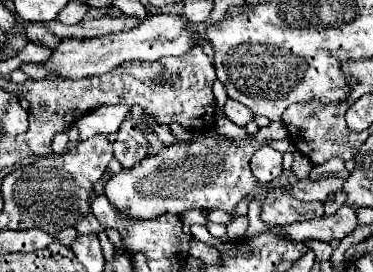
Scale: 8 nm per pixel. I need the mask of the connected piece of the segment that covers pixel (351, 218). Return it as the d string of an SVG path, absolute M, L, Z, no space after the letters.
M343 205L337 213L333 215L323 215L319 219L309 219L309 221L299 221L283 227L287 239L295 241L307 241L307 239L317 239L317 241L333 241L333 239L343 239L351 235L357 227L357 213L355 209Z

